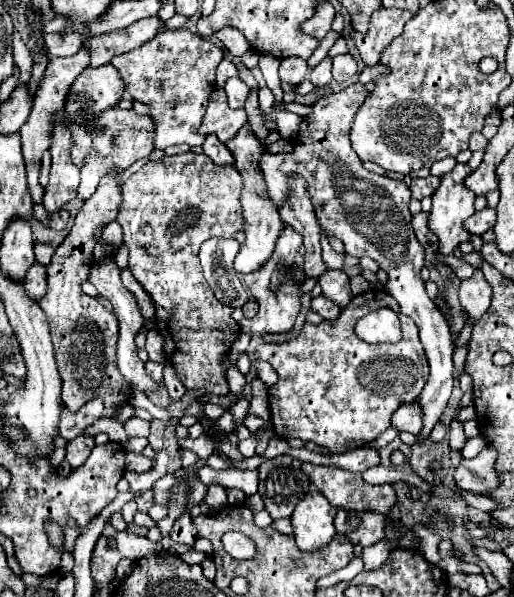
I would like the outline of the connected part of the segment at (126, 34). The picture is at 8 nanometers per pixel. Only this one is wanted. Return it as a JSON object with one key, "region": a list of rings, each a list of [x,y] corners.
{"region":[[[154,16],[154,18],[138,20],[136,24],[132,24],[128,28],[90,38],[86,42],[86,46],[90,48],[90,54],[92,54],[90,66],[106,64],[114,56],[124,54],[124,52],[128,52],[128,50],[132,50],[136,46],[142,46],[146,40],[150,42],[158,34],[160,28],[164,28],[164,20]]]}

